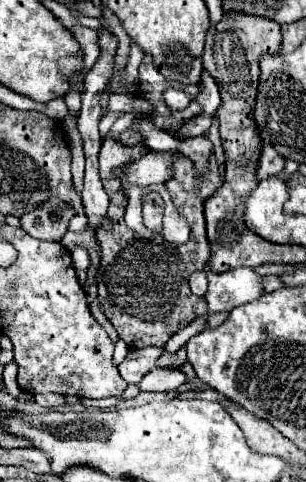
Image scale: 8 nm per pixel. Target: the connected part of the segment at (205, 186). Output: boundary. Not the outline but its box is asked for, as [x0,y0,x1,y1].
[96,152,222,350]

